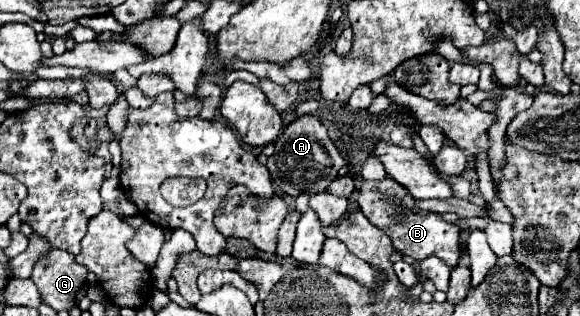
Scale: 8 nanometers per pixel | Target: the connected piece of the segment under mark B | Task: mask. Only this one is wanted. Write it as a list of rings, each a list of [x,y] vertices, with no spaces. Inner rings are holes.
[[[385,178],[383,182],[363,180],[359,188],[359,206],[365,218],[377,228],[381,228],[393,242],[393,248],[413,260],[425,260],[429,256],[437,256],[447,266],[455,268],[461,256],[459,250],[459,228],[441,218],[441,214],[421,212],[415,208],[413,196],[409,196],[407,188],[401,188],[395,180]]]

